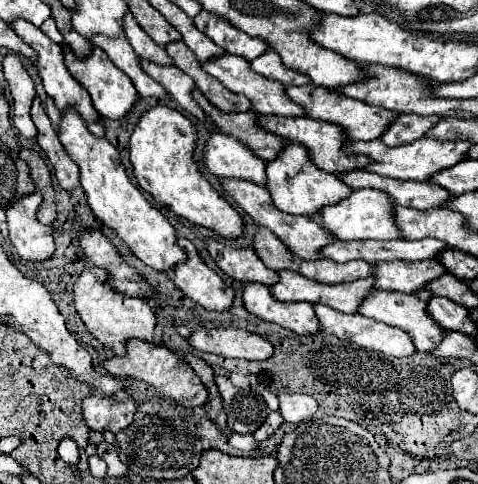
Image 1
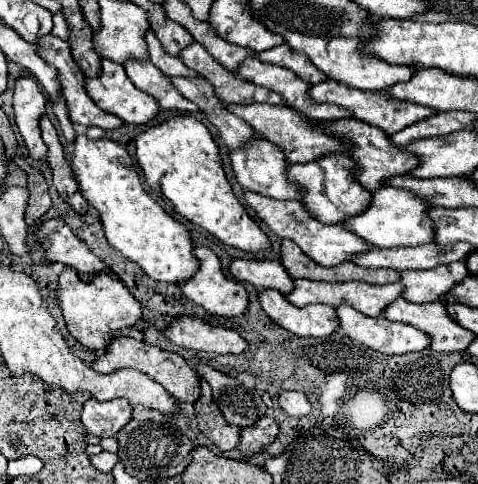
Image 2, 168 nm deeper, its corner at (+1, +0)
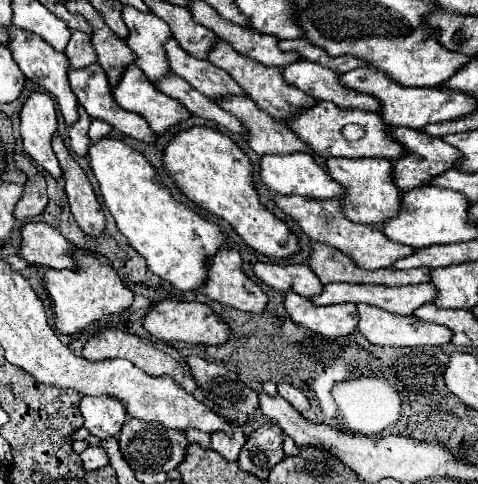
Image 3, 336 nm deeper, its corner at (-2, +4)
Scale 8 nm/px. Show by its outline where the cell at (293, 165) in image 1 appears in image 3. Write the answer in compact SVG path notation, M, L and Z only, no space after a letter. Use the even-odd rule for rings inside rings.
M328 158L326 172L338 182L346 194L340 198L342 214L358 224L382 224L400 208L400 190L392 182L390 162L386 158Z

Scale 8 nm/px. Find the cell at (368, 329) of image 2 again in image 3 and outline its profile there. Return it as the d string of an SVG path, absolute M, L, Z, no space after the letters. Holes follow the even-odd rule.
M358 304L358 330L378 346L440 346L450 342L452 332L446 326L436 326L432 322L424 322L416 316L398 316L376 306Z

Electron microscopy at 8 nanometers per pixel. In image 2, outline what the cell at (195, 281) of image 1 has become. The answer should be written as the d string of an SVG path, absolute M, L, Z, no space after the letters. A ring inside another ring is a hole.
M199 246L199 248L195 248L195 256L199 258L201 268L197 270L197 274L191 280L181 284L183 294L215 316L241 316L249 306L249 294L243 288L243 284L225 276L225 272L221 268L221 260L213 250Z

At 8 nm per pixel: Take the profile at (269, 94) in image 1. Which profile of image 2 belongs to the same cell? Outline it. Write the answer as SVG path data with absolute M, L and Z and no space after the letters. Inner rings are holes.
M247 58L235 74L243 80L249 80L253 84L265 86L269 90L279 92L285 98L285 106L299 110L311 120L319 122L331 122L341 118L351 118L351 112L347 108L339 108L335 104L317 104L309 96L309 84L301 80L295 72L275 66L275 64L263 64L259 58Z

